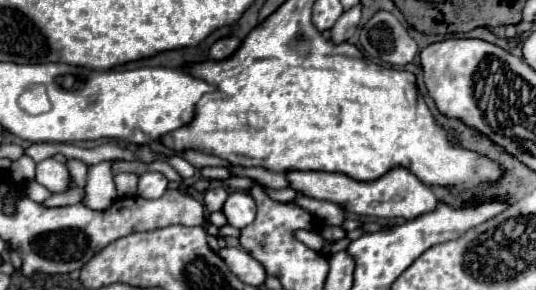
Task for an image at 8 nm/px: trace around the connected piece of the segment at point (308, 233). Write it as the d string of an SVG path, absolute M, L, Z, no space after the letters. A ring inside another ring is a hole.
M297 230L295 232L295 238L299 240L299 242L303 242L305 246L309 246L309 248L313 248L313 250L321 250L327 242L321 238L321 234L319 232L313 232L313 230Z

